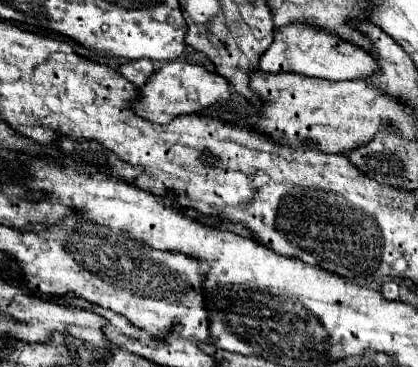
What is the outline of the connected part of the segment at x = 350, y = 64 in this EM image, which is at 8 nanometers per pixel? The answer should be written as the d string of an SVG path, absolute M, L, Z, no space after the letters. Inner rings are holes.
M286 24L274 32L272 46L260 56L260 70L264 72L294 72L302 76L326 78L326 80L356 80L376 72L374 58L360 46L354 46L340 36L332 36L312 24Z

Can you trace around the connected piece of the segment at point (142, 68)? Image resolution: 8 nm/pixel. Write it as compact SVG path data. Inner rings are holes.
M130 60L126 64L120 64L120 68L118 68L118 72L126 80L130 80L134 86L144 84L144 80L148 80L152 70L154 70L154 66L150 60Z

